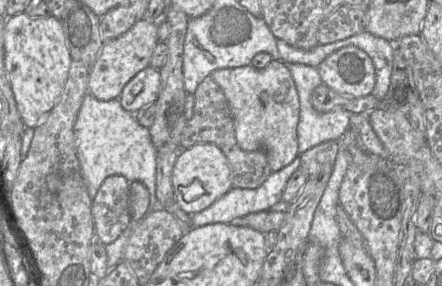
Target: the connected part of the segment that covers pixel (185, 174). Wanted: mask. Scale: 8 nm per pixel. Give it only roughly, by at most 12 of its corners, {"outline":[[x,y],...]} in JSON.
{"outline":[[212,143],[181,149],[174,200],[188,215],[232,188],[223,152]]}

